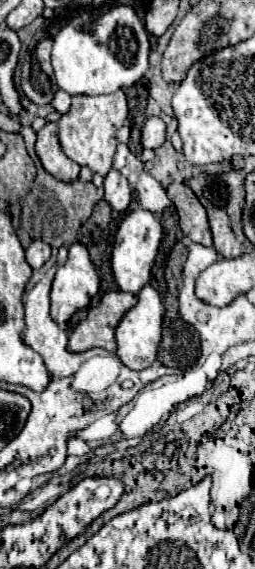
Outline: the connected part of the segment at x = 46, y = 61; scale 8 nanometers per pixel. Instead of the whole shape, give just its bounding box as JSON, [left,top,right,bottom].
[35,37,53,79]

